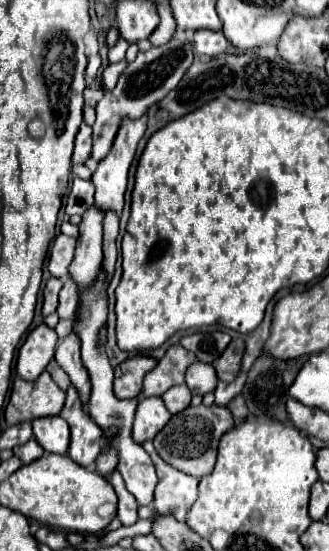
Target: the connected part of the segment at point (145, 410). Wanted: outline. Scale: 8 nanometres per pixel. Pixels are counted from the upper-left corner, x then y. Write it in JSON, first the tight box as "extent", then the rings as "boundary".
{"extent":[132,398,172,444],"boundary":[[[142,398],[136,408],[136,416],[132,424],[134,442],[140,444],[144,440],[152,440],[156,432],[160,432],[160,428],[164,428],[164,424],[170,418],[172,414],[164,406],[162,398]]]}

